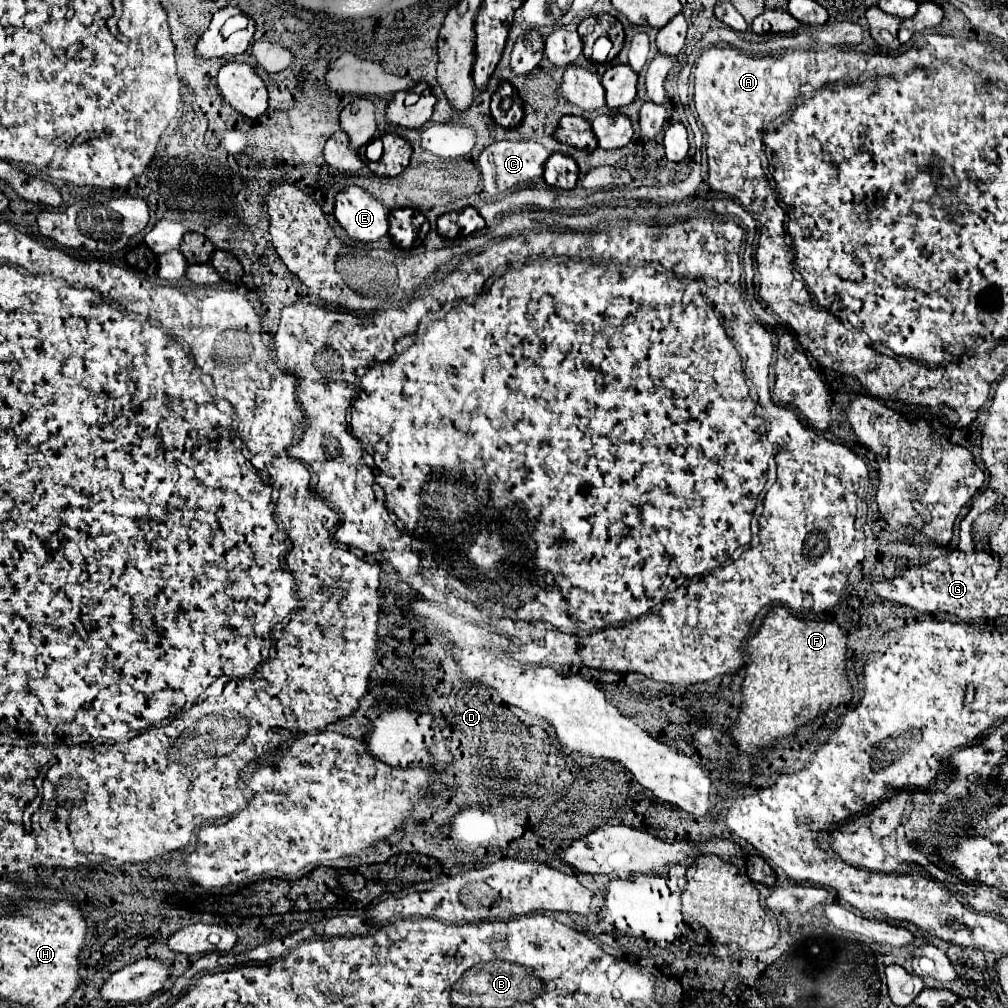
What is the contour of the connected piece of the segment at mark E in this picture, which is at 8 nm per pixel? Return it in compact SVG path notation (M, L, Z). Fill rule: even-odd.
M349 185L335 197L335 217L351 239L371 243L387 235L387 211L367 189Z

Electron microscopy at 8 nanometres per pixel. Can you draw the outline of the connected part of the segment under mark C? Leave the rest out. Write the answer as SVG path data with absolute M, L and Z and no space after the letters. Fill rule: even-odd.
M497 141L485 147L479 155L481 175L485 183L485 191L493 197L515 191L523 185L531 185L535 179L543 177L543 165L551 153L537 141Z

